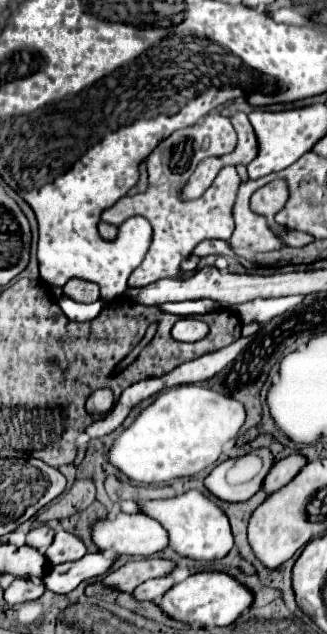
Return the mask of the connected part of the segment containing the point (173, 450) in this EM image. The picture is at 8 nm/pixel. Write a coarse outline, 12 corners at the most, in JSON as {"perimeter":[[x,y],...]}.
{"perimeter":[[160,392],[108,460],[140,484],[194,476],[238,434],[242,402]]}

